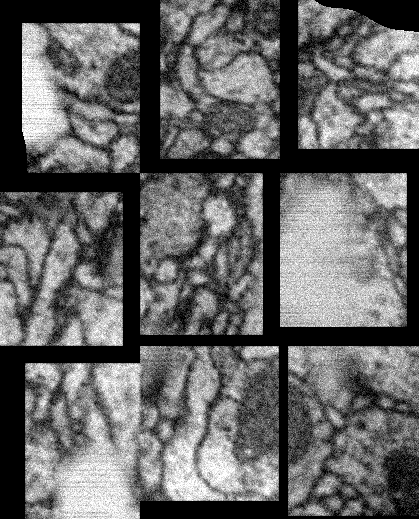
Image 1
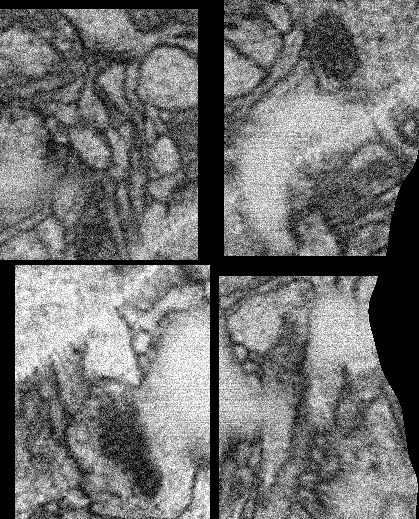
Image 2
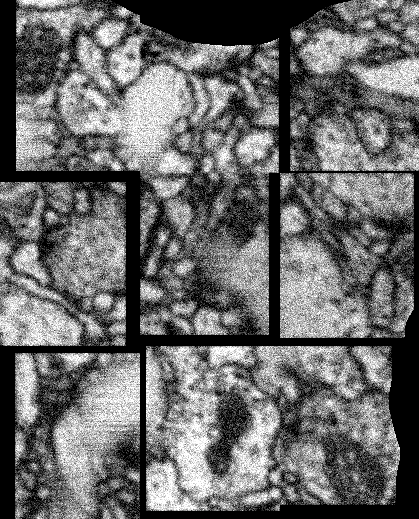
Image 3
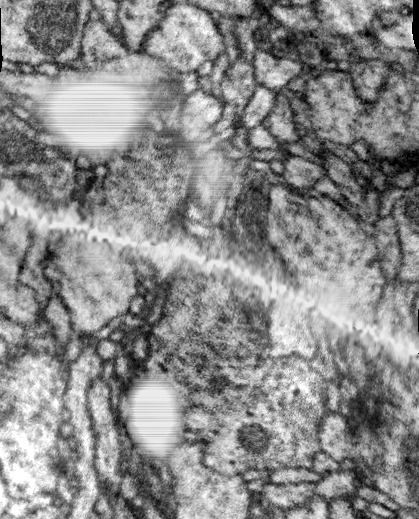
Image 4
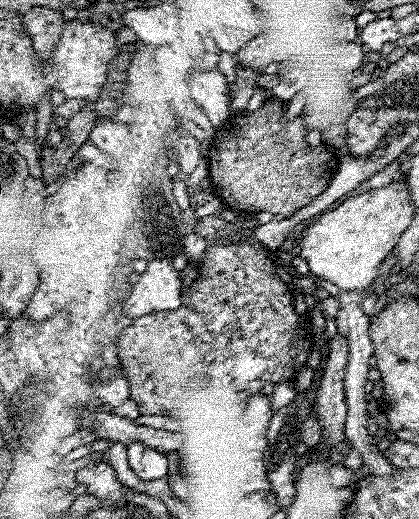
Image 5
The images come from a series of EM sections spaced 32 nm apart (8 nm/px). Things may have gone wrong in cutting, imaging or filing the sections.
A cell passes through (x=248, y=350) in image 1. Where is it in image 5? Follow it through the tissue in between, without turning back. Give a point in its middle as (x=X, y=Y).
(x=159, y=291)

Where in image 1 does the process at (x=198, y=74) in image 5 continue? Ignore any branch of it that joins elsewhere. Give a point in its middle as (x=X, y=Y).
(x=255, y=144)

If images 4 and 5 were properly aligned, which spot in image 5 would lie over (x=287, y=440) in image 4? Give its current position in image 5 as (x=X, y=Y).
(x=161, y=389)

